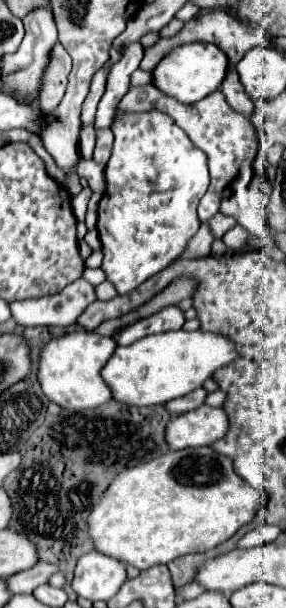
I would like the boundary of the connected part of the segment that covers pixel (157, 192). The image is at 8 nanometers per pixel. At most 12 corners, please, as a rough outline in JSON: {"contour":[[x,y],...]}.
{"contour":[[166,113],[114,121],[96,227],[126,295],[200,227],[206,155]]}

